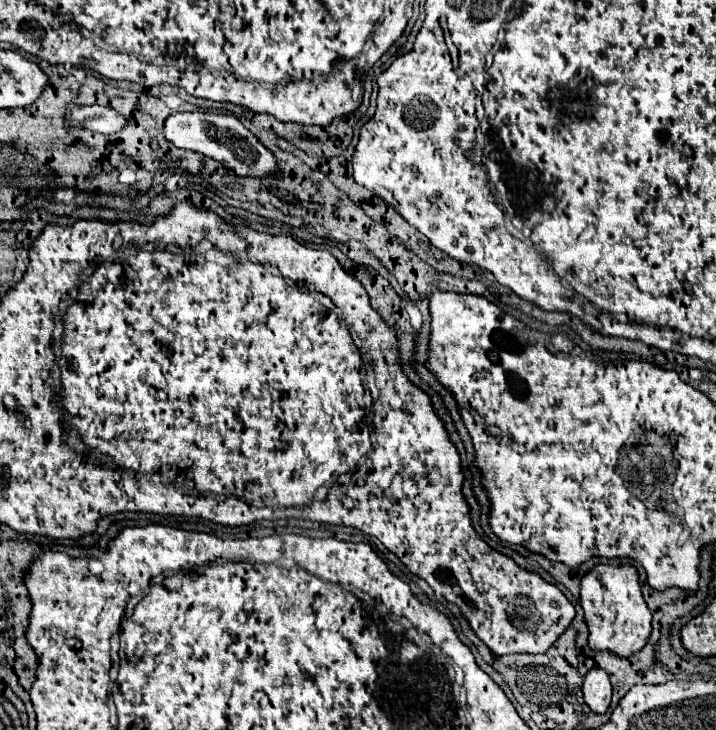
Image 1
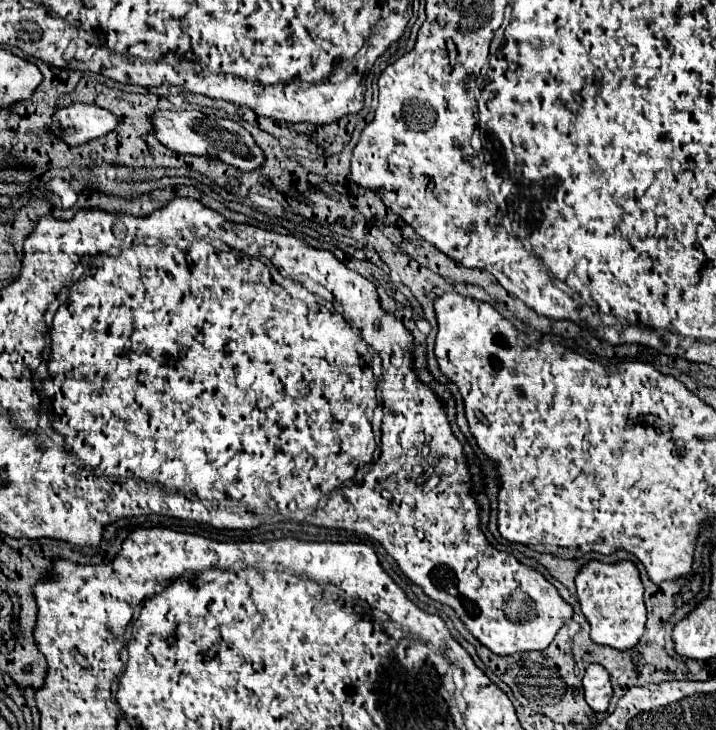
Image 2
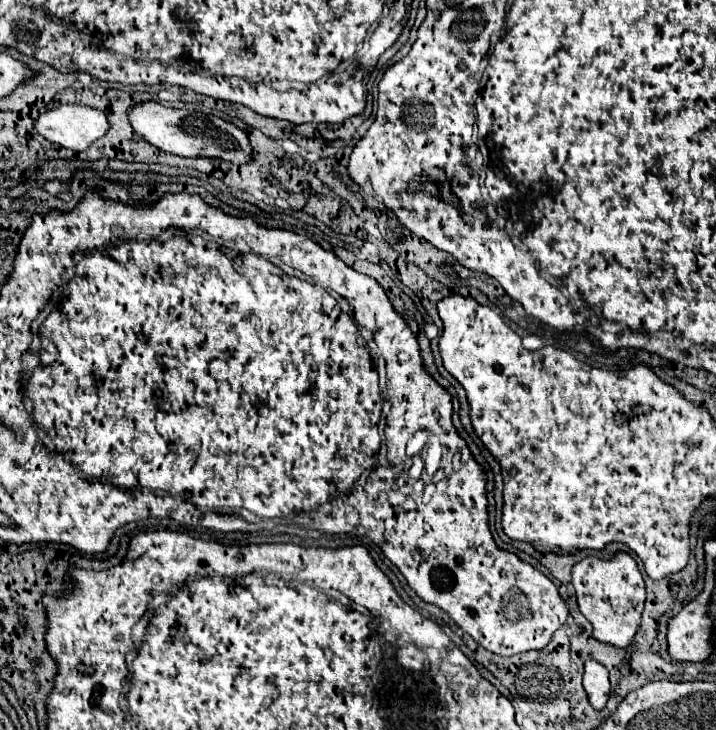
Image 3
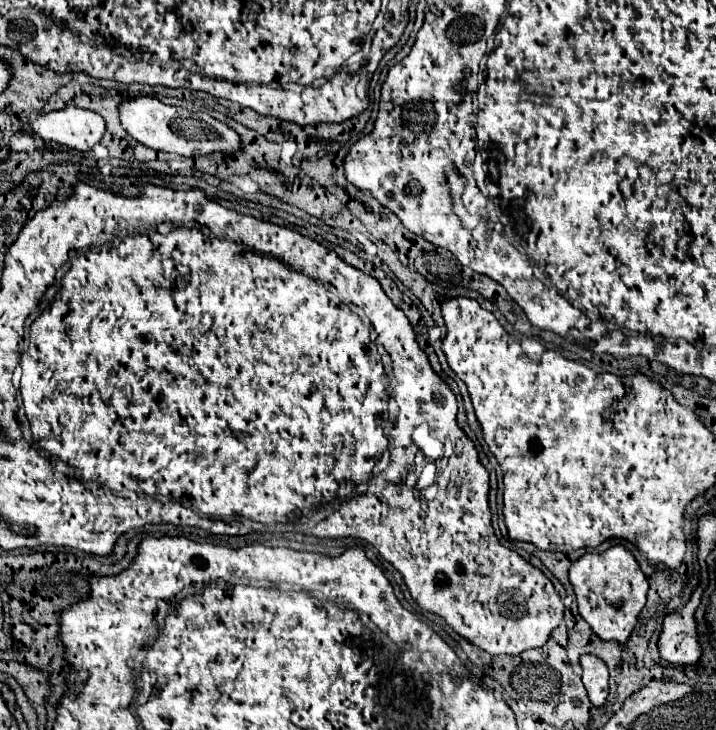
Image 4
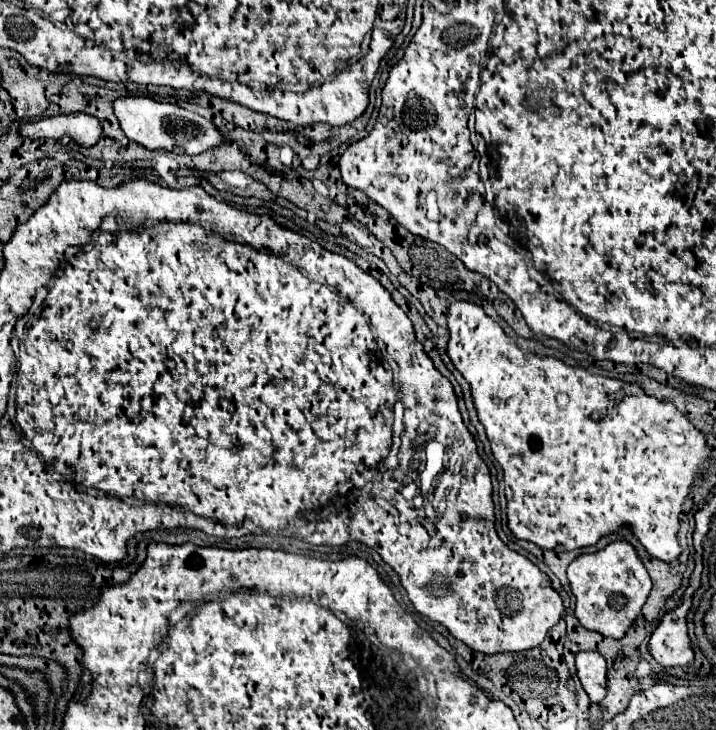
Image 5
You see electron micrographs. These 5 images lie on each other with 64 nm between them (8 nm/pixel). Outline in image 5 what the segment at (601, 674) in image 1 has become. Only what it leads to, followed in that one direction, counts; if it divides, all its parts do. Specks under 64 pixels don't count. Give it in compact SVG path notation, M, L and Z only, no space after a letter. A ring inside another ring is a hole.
M598 652L576 654L578 678L592 702L600 702L606 696L606 660Z

